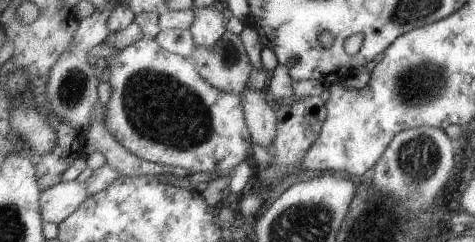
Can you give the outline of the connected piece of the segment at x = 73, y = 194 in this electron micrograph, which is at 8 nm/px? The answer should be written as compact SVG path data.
M60 182L41 193L39 200L44 223L58 224L68 218L88 197L85 183Z

